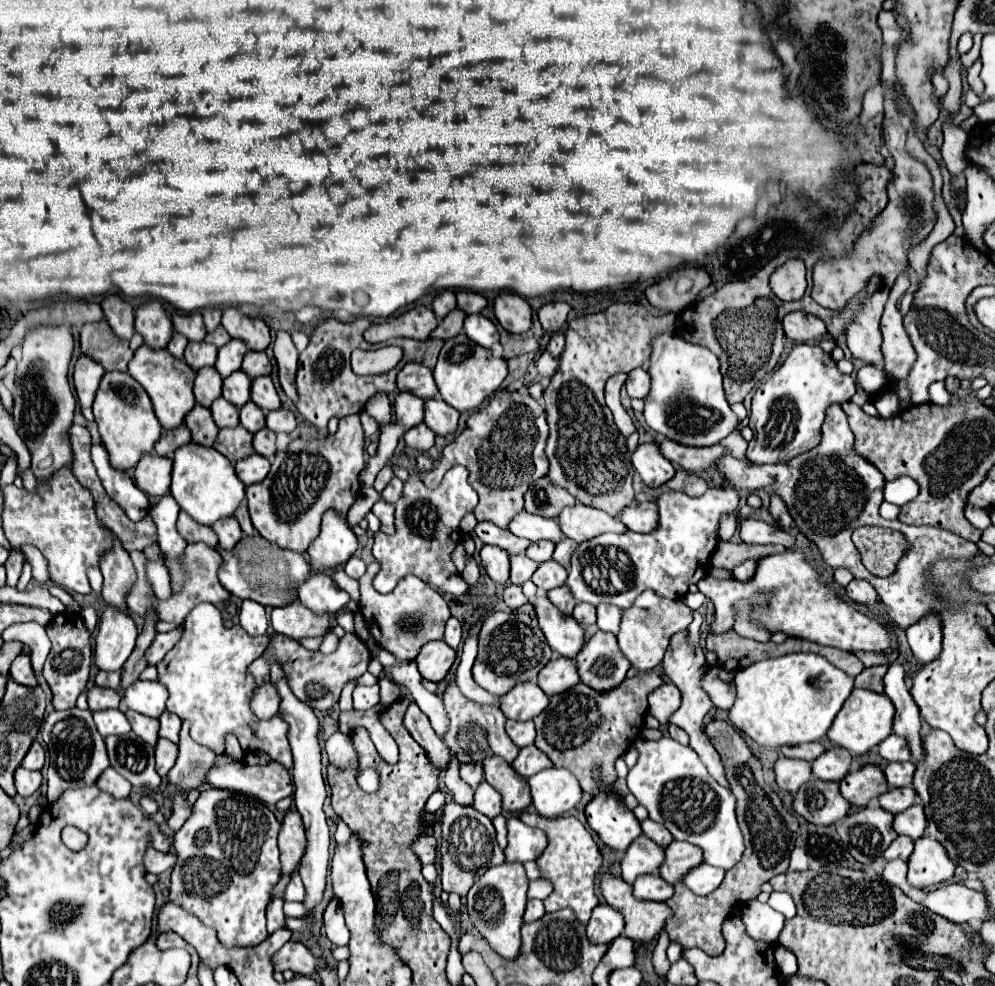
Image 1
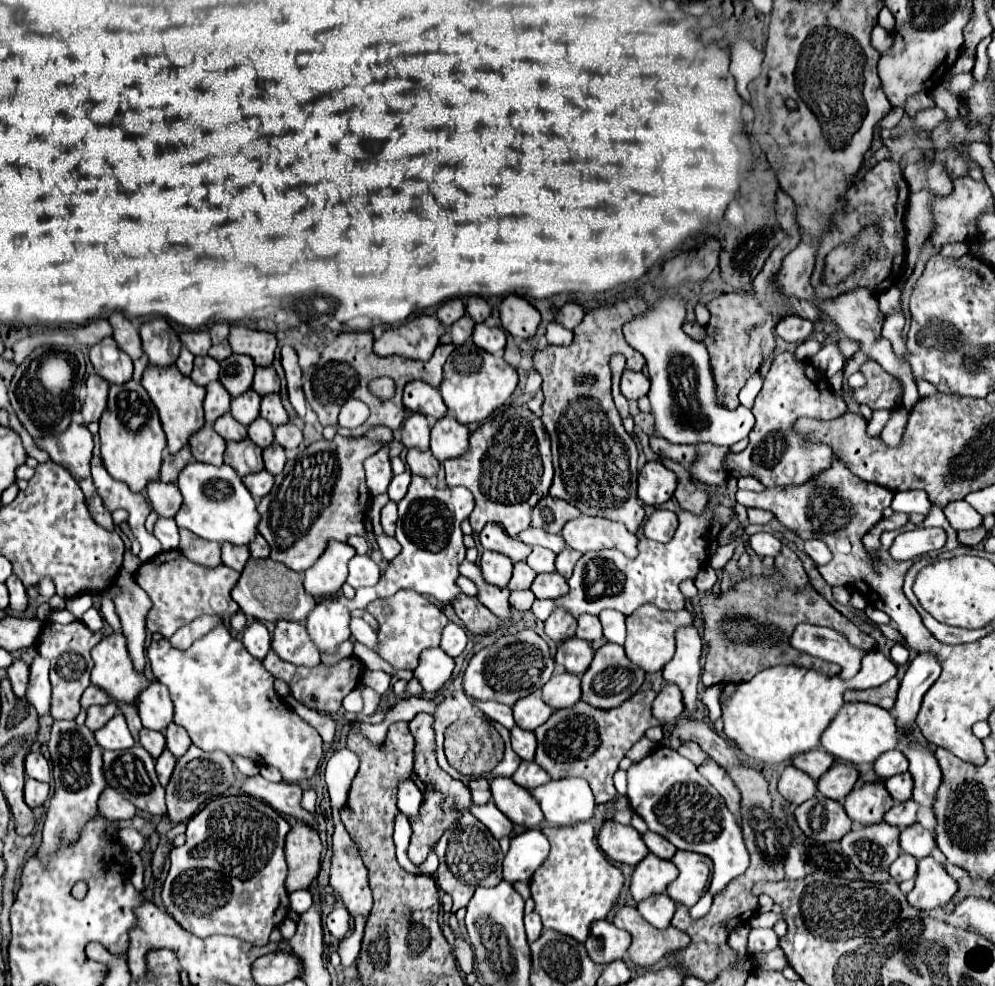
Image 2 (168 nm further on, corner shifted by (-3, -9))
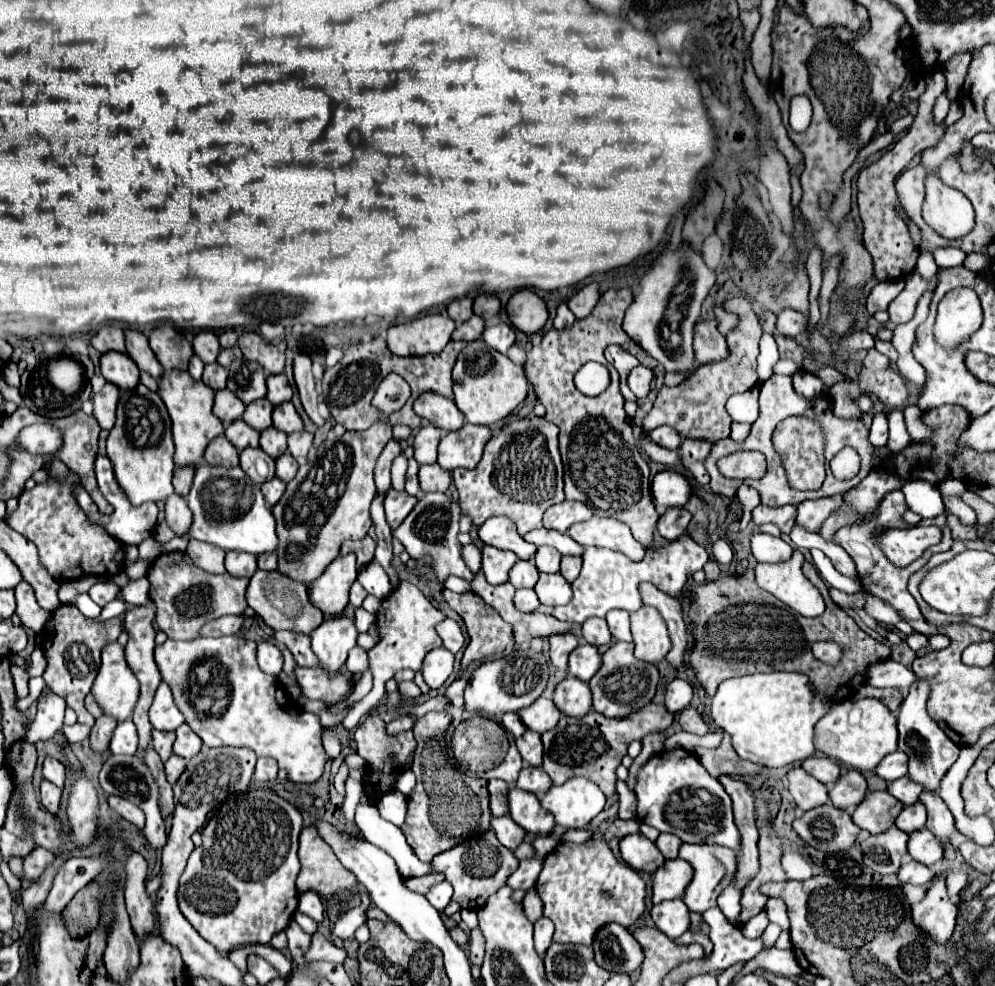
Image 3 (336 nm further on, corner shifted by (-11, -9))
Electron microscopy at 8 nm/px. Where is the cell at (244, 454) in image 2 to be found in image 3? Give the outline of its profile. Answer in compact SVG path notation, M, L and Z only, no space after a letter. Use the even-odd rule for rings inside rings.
M245 448L241 454L241 466L243 470L247 470L247 476L253 480L253 482L267 482L267 476L263 472L259 472L259 462L265 462L269 466L269 478L275 476L275 460L269 458L261 448Z

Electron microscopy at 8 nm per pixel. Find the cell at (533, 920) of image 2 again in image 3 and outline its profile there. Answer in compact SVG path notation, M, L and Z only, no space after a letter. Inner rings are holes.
M541 916L537 922L535 922L535 950L539 956L545 956L547 948L551 946L553 942L553 922L545 916Z

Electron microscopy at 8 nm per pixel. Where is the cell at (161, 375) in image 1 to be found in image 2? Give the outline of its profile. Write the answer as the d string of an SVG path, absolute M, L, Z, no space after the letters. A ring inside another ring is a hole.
M149 364L141 376L141 386L147 390L151 402L155 404L157 412L159 412L159 418L161 418L161 424L163 424L163 430L165 430L165 436L167 436L167 448L171 454L179 452L189 436L193 432L197 432L205 420L203 420L203 398L205 398L205 388L203 386L197 386L189 376L183 376L179 374L177 366L153 366Z

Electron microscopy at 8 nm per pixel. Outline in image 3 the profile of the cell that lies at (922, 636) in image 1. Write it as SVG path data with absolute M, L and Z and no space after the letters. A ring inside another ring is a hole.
M925 680L913 682L907 698L901 704L901 712L899 712L899 724L897 724L897 728L899 728L899 750L903 750L909 756L907 778L911 782L921 784L929 792L937 792L941 778L947 774L947 770L959 758L959 746L955 746L945 736L945 732L937 726L937 722L929 718L929 714L925 710L927 698L929 698L929 684Z

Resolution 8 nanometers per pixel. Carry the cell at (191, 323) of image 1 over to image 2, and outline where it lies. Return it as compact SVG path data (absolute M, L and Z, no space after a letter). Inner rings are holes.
M187 330L187 332L181 332L179 338L183 346L195 356L205 356L207 350L211 348L211 338L209 338L209 332L205 330Z

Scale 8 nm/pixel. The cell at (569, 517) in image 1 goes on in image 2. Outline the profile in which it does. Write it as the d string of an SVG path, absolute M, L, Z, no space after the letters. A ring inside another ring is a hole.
M579 516L569 520L561 530L561 536L569 548L579 550L581 554L603 548L617 548L629 558L635 558L637 554L637 536L627 532L623 524L599 516Z

